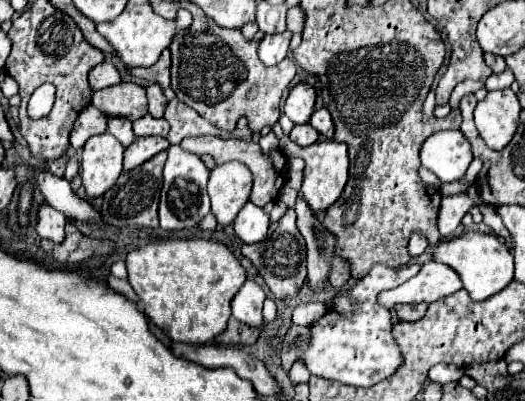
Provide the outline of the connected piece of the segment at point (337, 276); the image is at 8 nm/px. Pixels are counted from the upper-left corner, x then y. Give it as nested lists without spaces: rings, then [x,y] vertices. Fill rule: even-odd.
[[[333,257],[331,261],[331,271],[329,271],[329,283],[335,289],[341,289],[347,281],[349,281],[349,267],[345,265],[345,261],[341,261],[339,257]]]

